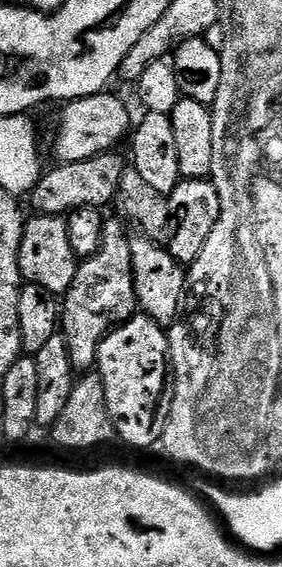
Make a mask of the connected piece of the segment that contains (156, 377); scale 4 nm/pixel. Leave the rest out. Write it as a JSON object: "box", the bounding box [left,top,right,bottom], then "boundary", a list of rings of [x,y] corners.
{"box":[96,314,173,448],"boundary":[[[145,314],[135,315],[133,320],[121,325],[104,338],[98,347],[96,374],[104,382],[104,394],[114,435],[123,440],[130,448],[150,448],[159,443],[170,417],[173,391],[168,390],[172,380],[169,338],[167,329],[159,321],[150,319]]]}

